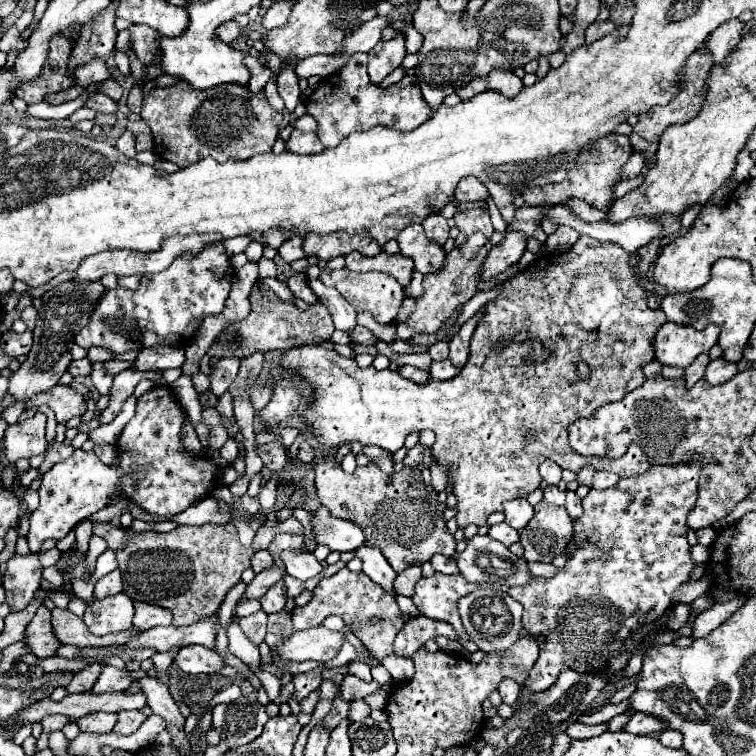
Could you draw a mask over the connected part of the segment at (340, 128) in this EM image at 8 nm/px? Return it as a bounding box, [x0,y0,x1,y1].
[306,54,432,148]

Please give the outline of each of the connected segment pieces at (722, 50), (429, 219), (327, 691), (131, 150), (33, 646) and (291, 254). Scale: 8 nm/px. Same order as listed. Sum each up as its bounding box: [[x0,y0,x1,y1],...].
[[706,20,744,66],[422,214,448,244],[320,680,340,698],[116,132,136,158],[24,604,60,658],[278,236,306,264]]

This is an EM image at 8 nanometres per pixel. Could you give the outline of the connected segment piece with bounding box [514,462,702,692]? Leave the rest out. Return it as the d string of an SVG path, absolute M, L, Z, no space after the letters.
M700 462L652 466L638 478L622 478L614 488L592 488L588 492L582 500L584 514L574 520L574 540L580 548L572 558L566 556L566 568L552 578L532 578L528 586L514 588L514 600L524 606L524 628L540 646L540 658L528 674L526 688L532 692L548 690L560 676L560 670L566 668L596 670L596 666L616 650L618 640L628 638L632 626L652 622L672 606L674 592L690 580L696 568L686 540L686 518L698 500L700 472Z

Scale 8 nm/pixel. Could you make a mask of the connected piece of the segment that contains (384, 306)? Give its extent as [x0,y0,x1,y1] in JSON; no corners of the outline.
[320,268,402,324]

